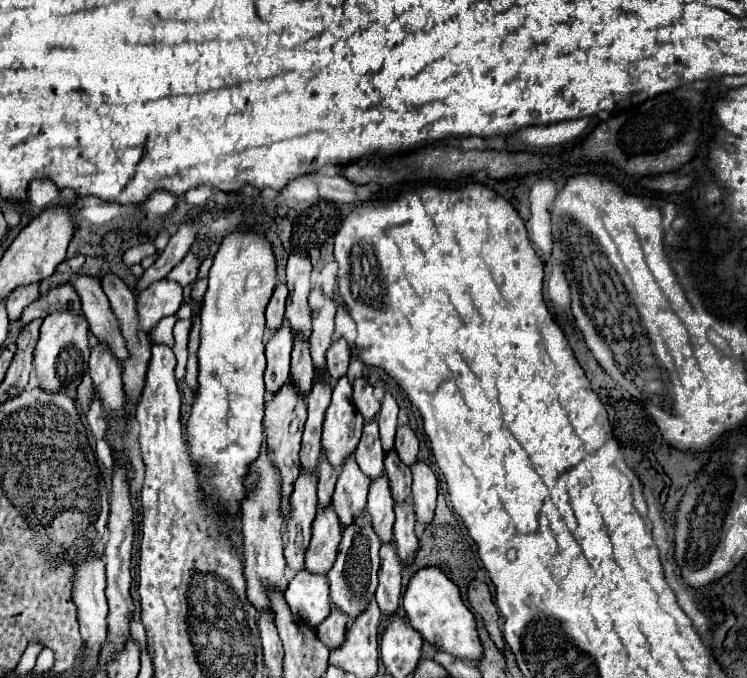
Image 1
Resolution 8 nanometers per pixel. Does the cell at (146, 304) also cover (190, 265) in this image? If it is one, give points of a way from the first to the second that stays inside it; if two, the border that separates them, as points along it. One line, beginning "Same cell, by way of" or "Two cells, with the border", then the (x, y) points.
Two cells, with the border (167, 278), (169, 279), (169, 281), (176, 281), (183, 288)

